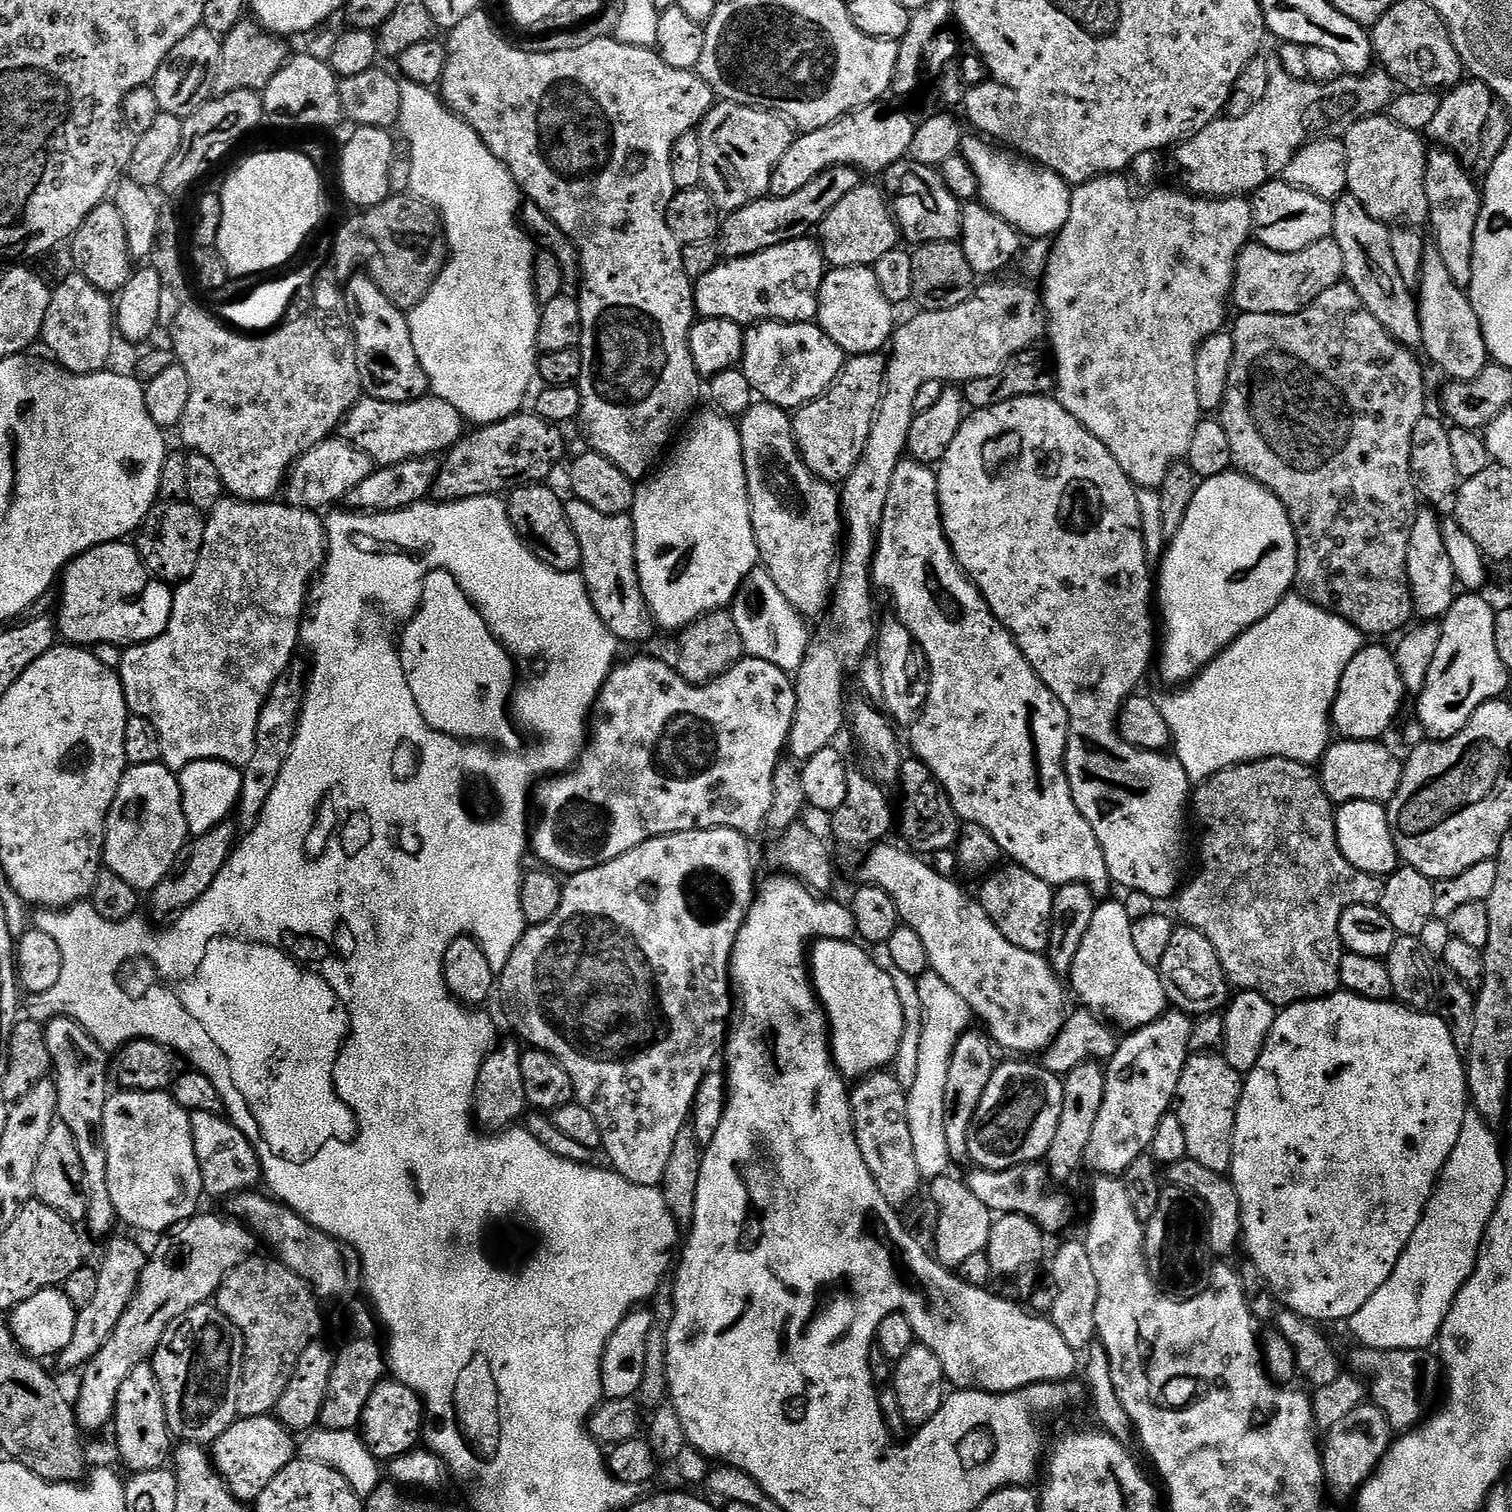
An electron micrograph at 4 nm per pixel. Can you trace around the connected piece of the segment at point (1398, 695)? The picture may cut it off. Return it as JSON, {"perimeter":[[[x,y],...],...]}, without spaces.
{"perimeter":[[[1372,642],[1361,648],[1358,654],[1354,654],[1354,658],[1350,658],[1350,666],[1346,666],[1342,674],[1336,701],[1332,704],[1332,726],[1337,737],[1346,740],[1380,740],[1387,734],[1392,719],[1399,714],[1400,707],[1404,704],[1406,689],[1400,678],[1396,657],[1380,644],[1383,643]]]}

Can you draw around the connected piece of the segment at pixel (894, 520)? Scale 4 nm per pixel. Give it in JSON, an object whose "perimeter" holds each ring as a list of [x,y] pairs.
{"perimeter":[[[905,458],[901,460],[900,465],[894,470],[894,476],[890,481],[890,490],[886,494],[886,508],[882,510],[882,520],[880,522],[880,533],[876,535],[876,553],[874,554],[874,558],[872,559],[872,583],[875,585],[877,589],[880,588],[888,588],[888,592],[892,595],[892,604],[896,607],[896,612],[894,612],[895,619],[901,621],[904,624],[906,630],[910,632],[912,635],[913,641],[918,645],[919,651],[920,648],[924,651],[924,656],[928,659],[928,668],[932,671],[932,676],[930,675],[930,679],[928,680],[928,701],[924,703],[924,711],[920,714],[920,719],[916,721],[915,724],[912,725],[910,729],[910,735],[912,735],[912,752],[911,755],[915,757],[915,759],[922,761],[923,764],[927,766],[929,770],[934,774],[934,778],[940,784],[940,787],[943,788],[944,793],[950,798],[950,802],[954,806],[954,810],[957,814],[960,815],[961,821],[967,822],[969,824],[977,824],[982,827],[982,829],[986,830],[986,833],[990,834],[990,838],[994,840],[1000,847],[1003,855],[1005,857],[1010,858],[1012,860],[1011,863],[1013,865],[1019,866],[1021,868],[1025,868],[1026,870],[1030,870],[1030,874],[1034,874],[1038,878],[1042,880],[1042,882],[1046,882],[1047,884],[1051,884],[1053,886],[1059,886],[1062,884],[1084,884],[1093,894],[1093,897],[1096,898],[1104,898],[1109,895],[1108,888],[1111,889],[1113,887],[1112,879],[1108,876],[1108,867],[1106,866],[1106,858],[1102,854],[1102,846],[1098,846],[1098,838],[1094,838],[1094,830],[1090,826],[1090,822],[1086,822],[1086,818],[1082,818],[1082,814],[1078,810],[1078,806],[1074,802],[1074,798],[1072,797],[1072,791],[1070,790],[1070,782],[1068,781],[1068,775],[1064,773],[1064,751],[1066,750],[1066,746],[1068,745],[1068,715],[1066,714],[1066,710],[1062,706],[1062,702],[1058,702],[1058,698],[1054,698],[1054,694],[1050,689],[1043,684],[1039,678],[1036,676],[1036,671],[1030,666],[1030,662],[1026,662],[1026,658],[1020,651],[1018,650],[1018,646],[1014,642],[1014,638],[1010,633],[1006,631],[1003,626],[1001,626],[996,619],[994,618],[994,614],[991,610],[988,609],[988,603],[982,598],[979,590],[975,586],[972,585],[971,580],[969,580],[968,576],[964,571],[960,568],[960,563],[954,558],[954,554],[952,553],[952,548],[948,544],[948,539],[946,538],[946,534],[944,533],[944,526],[940,523],[940,495],[938,495],[938,482],[936,481],[937,473],[933,471],[929,465],[920,464],[917,460],[911,458]]]}

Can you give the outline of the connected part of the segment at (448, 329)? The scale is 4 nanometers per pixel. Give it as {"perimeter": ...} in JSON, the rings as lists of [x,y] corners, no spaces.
{"perimeter":[[[407,82],[401,83],[400,89],[402,110],[398,128],[404,131],[412,147],[410,192],[438,213],[450,253],[426,298],[407,313],[414,354],[418,354],[431,395],[439,400],[457,406],[476,404],[477,414],[488,416],[484,418],[515,416],[523,409],[520,407],[532,380],[534,384],[538,359],[536,335],[540,321],[532,265],[538,248],[533,237],[522,227],[522,193],[512,181],[508,168],[490,154],[476,131],[455,116],[433,89]]]}

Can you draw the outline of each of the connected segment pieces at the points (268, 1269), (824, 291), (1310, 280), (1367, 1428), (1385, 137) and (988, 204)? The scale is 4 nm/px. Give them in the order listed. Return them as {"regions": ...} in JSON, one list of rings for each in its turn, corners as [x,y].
{"regions":[[[[251,1256],[246,1262],[239,1264],[227,1276],[214,1297],[214,1306],[231,1322],[241,1342],[242,1362],[240,1364],[239,1361],[238,1364],[239,1386],[236,1388],[236,1415],[240,1418],[267,1416],[275,1409],[278,1398],[282,1398],[283,1388],[289,1385],[302,1353],[309,1345],[315,1343],[319,1337],[317,1335],[322,1330],[322,1316],[318,1306],[320,1302],[313,1288],[297,1274],[284,1267],[279,1260],[258,1257]]],[[[871,267],[832,268],[825,275],[820,287],[818,325],[846,354],[864,356],[868,352],[880,352],[883,344],[885,347],[892,339],[894,331],[892,312],[894,312],[894,305],[882,295],[882,289],[878,287],[878,278],[874,278]]],[[[1335,238],[1314,242],[1314,246],[1297,252],[1279,252],[1250,242],[1236,260],[1230,304],[1240,314],[1294,314],[1343,280],[1342,246]]],[[[1370,1402],[1355,1408],[1342,1422],[1327,1429],[1325,1440],[1322,1440],[1324,1457],[1324,1479],[1327,1487],[1340,1500],[1348,1500],[1357,1495],[1364,1483],[1376,1473],[1376,1467],[1388,1452],[1394,1433],[1388,1420],[1380,1413],[1380,1409]]],[[[1381,114],[1379,116],[1367,116],[1362,122],[1354,122],[1354,126],[1350,126],[1350,130],[1342,138],[1342,143],[1344,153],[1346,154],[1347,191],[1350,193],[1351,199],[1357,200],[1364,207],[1366,214],[1370,214],[1372,220],[1381,220],[1383,224],[1389,226],[1403,226],[1413,230],[1419,229],[1421,227],[1419,224],[1422,224],[1422,226],[1428,224],[1428,203],[1426,202],[1426,194],[1424,193],[1424,175],[1428,169],[1429,149],[1427,147],[1424,148],[1425,141],[1422,139],[1421,133],[1406,130],[1402,126],[1395,124],[1392,121],[1391,115]]],[[[965,135],[961,139],[960,152],[965,163],[972,168],[976,175],[978,196],[985,207],[1000,216],[1005,223],[1016,228],[1017,232],[1025,237],[1055,237],[1056,233],[1062,230],[1062,226],[1066,226],[1066,218],[1070,214],[1070,202],[1072,201],[1072,188],[1070,185],[1061,176],[1054,174],[1048,168],[1041,168],[1039,164],[1027,158],[1021,158],[1011,151],[1001,150],[999,147],[985,142],[979,135],[971,135]]]]}

